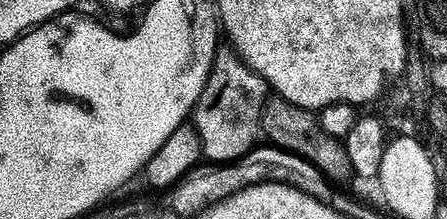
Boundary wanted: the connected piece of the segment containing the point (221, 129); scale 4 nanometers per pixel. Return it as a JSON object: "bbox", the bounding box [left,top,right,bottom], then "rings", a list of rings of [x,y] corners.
{"bbox":[194,50,270,162],"rings":[[[223,50],[215,53],[212,69],[208,71],[208,81],[198,98],[194,109],[194,127],[200,136],[200,146],[203,155],[212,162],[234,161],[239,156],[245,156],[251,148],[257,147],[261,139],[260,116],[264,113],[264,106],[270,99],[270,89],[256,72],[251,72],[244,65],[244,61],[231,51]]]}

